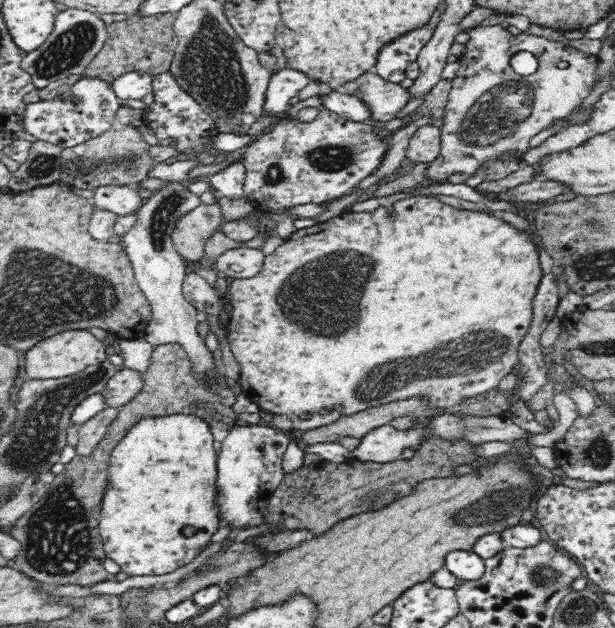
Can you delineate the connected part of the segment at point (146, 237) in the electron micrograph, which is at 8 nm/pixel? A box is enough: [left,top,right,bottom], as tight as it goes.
[115,176,242,397]

